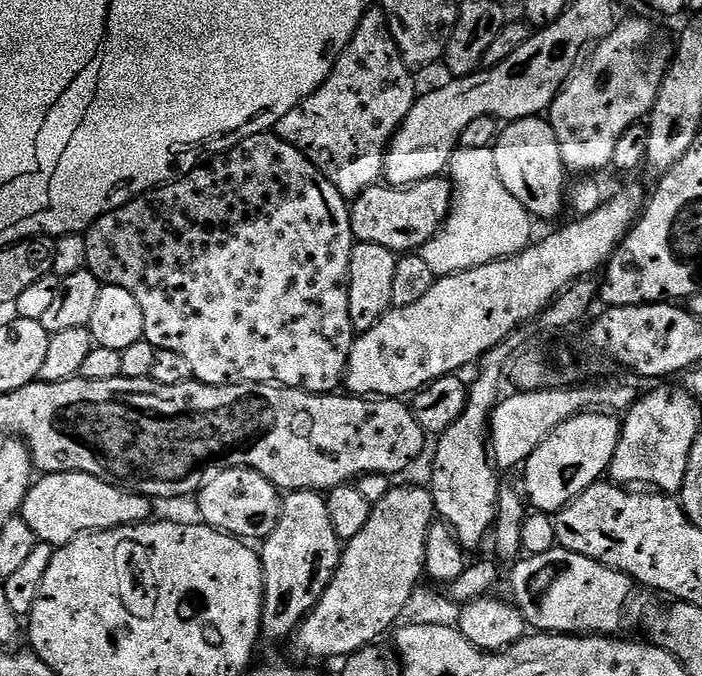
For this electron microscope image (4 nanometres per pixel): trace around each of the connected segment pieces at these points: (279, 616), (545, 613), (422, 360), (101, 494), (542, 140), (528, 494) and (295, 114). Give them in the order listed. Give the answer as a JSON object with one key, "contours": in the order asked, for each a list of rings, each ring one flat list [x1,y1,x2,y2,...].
{"contours":[[[319,492,287,493,280,506,280,520,262,544,264,613,260,619,260,626,265,637,269,636,272,640,284,641,291,637,305,616,314,610,314,606,322,598,326,586,330,586,336,573,336,567,340,564,341,551,342,542,334,534,334,526,330,526,330,510,327,499]],[[562,547,551,548,546,554,525,555,517,559,508,576,508,588,512,591,511,603,519,610,525,625,540,634,599,634,615,637,624,624,624,607,632,596,634,581,624,572,607,568,582,554,574,554]],[[624,188,613,200,601,203,589,216,576,218,573,224,550,233,545,240,537,239,517,256,495,260,453,276,439,277,426,298,414,302,414,306,392,308,369,332,355,337,348,359,347,391,353,396,365,398,408,398,438,378,459,373,459,368,467,364,475,365,491,348,505,343,515,328,522,327,535,316,537,319,560,293,572,287,577,280,591,277,591,272,599,273,616,249,623,245,645,202,646,192,642,189]],[[50,472,41,475,33,483,32,489,26,494,22,515,26,526,34,530,37,541,42,544,63,546,69,544,76,536,83,532,101,532,107,528,122,528,126,524,142,524,149,519,153,501,147,496,140,496,137,492,126,492,123,488,116,488,107,484,105,480,94,478,90,474,81,472]],[[528,116,524,120,511,121,497,136,492,153,502,186,506,186,506,190,510,190,510,194,522,202,529,216,537,221,552,220,563,210,566,169,554,130,547,119]],[[604,410,581,412,579,416,562,422,562,426,555,428,522,465,522,492,527,503,535,511,555,514,578,498,582,490,597,483,612,465,614,450,618,450,620,425,621,421,615,415]],[[373,6,368,9,362,22,358,22,358,30,352,35,346,50,336,59,336,65,326,82,320,84,313,96,307,96,297,108,286,114,286,118,276,123,275,135,294,145,335,186,338,194,351,202,368,188,375,188,381,183,388,143,418,99,412,76,390,34,383,8]]]}

